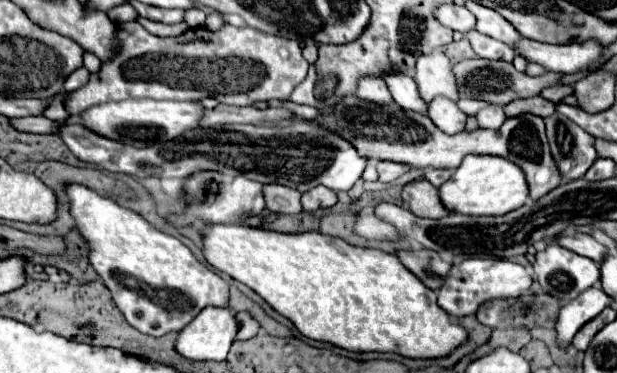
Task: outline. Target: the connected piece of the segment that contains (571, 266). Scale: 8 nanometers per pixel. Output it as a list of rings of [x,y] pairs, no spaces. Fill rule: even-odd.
[[[554,243],[536,253],[534,273],[540,287],[562,303],[576,299],[576,295],[600,281],[598,263]]]

